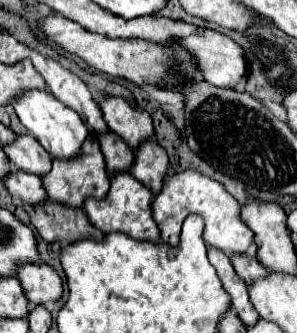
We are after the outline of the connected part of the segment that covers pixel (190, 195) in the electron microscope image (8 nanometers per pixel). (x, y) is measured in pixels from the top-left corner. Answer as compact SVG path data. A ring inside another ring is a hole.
M182 170L176 174L166 176L162 190L154 196L152 202L152 218L160 228L162 240L172 246L180 240L180 228L184 218L194 212L204 218L204 240L206 244L212 244L226 254L244 254L248 246L254 242L252 232L248 226L240 220L240 204L224 190L224 186L196 170Z

